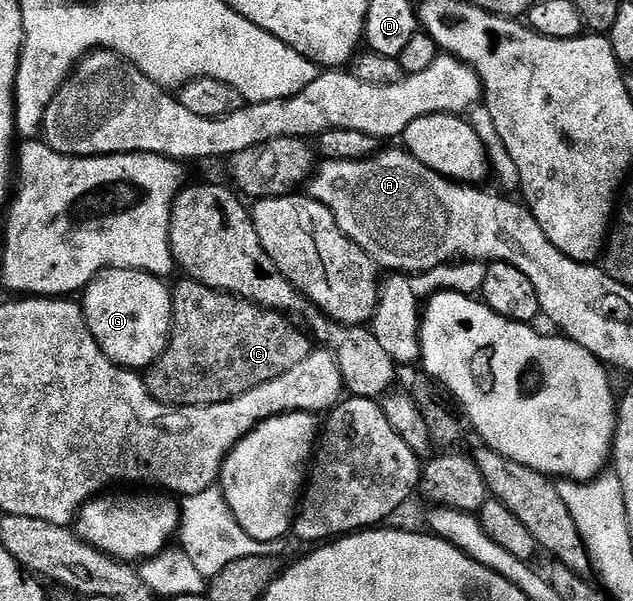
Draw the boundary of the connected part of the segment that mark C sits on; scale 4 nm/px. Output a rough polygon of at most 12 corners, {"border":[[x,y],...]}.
{"border":[[171,287],[142,374],[167,406],[222,404],[312,353],[291,317]]}

